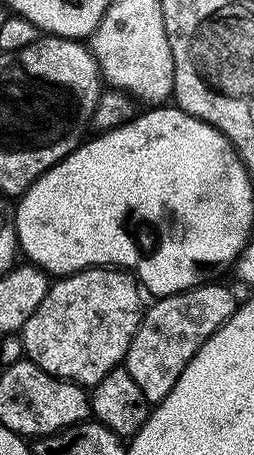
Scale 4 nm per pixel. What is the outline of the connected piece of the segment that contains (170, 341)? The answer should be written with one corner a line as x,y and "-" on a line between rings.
205,282
199,288
187,288
185,292
173,296
161,296
145,307
138,330
124,355
122,366
142,389
142,394
146,394
149,405
155,406
164,401
166,394
174,390
174,382
182,378
182,370
186,370
190,358
194,358
194,354
202,350
204,343
235,314
238,307
235,294
226,285
216,283
220,282

